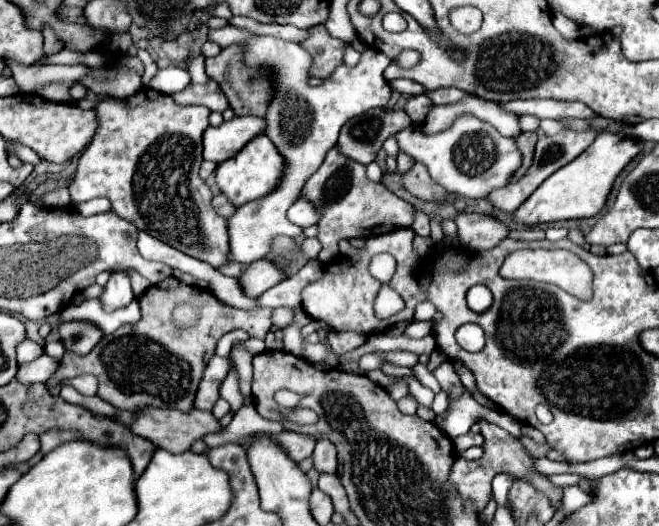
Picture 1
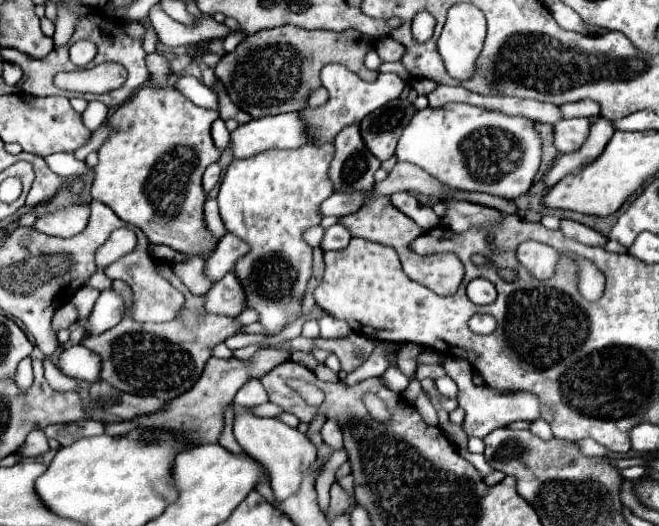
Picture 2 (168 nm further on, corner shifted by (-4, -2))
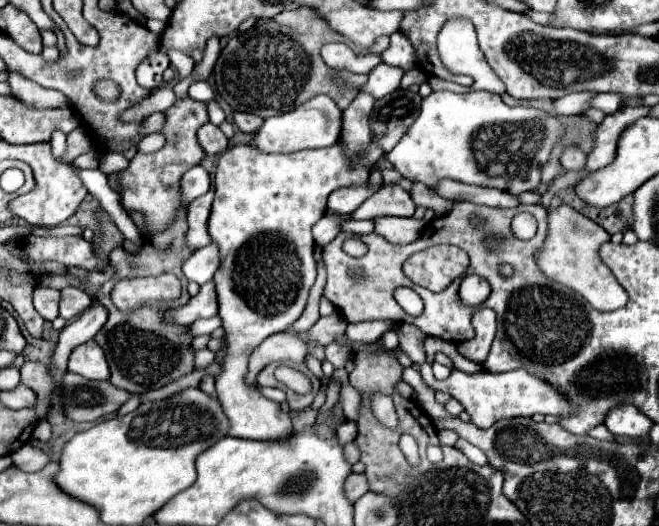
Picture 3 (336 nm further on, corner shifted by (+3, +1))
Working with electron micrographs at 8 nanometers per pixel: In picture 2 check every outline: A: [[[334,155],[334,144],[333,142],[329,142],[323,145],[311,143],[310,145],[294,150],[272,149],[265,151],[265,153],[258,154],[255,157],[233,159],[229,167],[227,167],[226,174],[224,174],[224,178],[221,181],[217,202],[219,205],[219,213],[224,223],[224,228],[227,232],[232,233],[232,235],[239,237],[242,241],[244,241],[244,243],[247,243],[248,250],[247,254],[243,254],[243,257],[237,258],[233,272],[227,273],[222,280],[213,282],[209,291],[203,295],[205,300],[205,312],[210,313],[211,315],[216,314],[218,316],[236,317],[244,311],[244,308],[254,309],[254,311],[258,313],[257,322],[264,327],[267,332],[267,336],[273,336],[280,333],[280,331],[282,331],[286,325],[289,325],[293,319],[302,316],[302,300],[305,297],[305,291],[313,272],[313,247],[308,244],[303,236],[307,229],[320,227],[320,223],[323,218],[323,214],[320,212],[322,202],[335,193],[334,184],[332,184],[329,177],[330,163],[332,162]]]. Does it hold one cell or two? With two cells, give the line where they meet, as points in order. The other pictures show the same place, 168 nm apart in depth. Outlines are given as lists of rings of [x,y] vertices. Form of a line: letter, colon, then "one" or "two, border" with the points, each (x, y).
A: two, border (233, 272), (242, 288), (245, 307)

